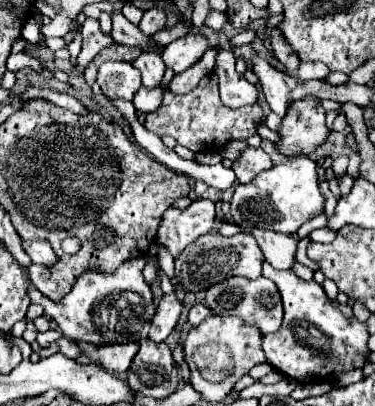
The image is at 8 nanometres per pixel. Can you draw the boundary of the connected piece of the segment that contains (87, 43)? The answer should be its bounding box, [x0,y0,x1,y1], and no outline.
[76,18,114,72]

